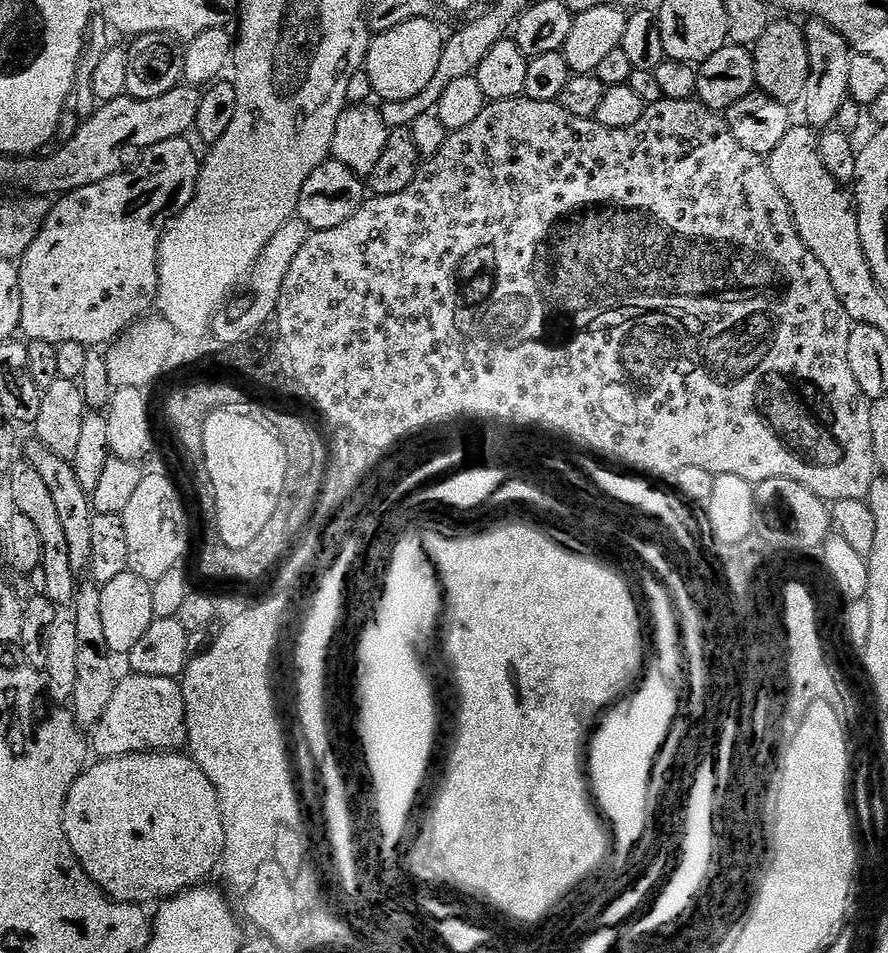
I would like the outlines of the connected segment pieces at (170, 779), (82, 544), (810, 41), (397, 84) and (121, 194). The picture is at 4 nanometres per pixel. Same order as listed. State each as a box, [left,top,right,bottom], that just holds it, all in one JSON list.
[[64,752,226,906],[22,438,94,574],[802,18,853,130],[363,18,446,101],[18,138,201,346]]

